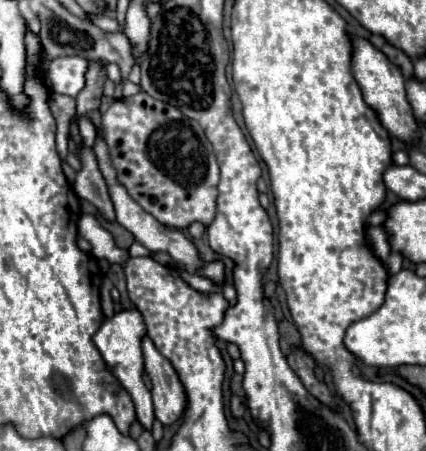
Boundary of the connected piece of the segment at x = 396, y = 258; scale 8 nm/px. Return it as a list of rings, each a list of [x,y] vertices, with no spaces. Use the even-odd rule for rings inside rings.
[[[391,252],[385,262],[385,267],[390,275],[394,275],[402,269],[403,260],[404,258],[400,253]]]

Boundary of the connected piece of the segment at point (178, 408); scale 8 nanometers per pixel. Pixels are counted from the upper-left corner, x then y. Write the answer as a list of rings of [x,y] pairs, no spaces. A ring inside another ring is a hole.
[[[143,336],[141,350],[143,350],[145,372],[149,374],[153,384],[151,396],[153,396],[155,416],[161,420],[161,424],[169,426],[175,420],[179,420],[185,412],[185,390],[171,362],[157,352],[149,336]]]

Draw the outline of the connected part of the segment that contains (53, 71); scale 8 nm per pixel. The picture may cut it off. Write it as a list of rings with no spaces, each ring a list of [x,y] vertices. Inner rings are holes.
[[[59,56],[57,60],[51,60],[49,76],[55,92],[77,96],[77,92],[85,88],[87,68],[89,68],[89,62],[81,56]]]

